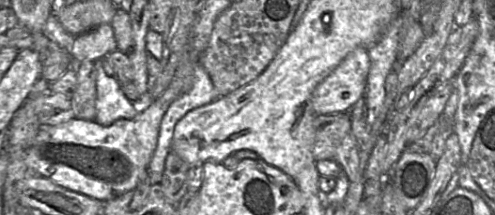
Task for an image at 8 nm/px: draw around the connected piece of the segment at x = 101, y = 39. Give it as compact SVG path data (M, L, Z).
M101 24L76 36L72 47L72 57L76 62L84 60L95 62L107 57L114 50L117 50L114 31L110 24Z

